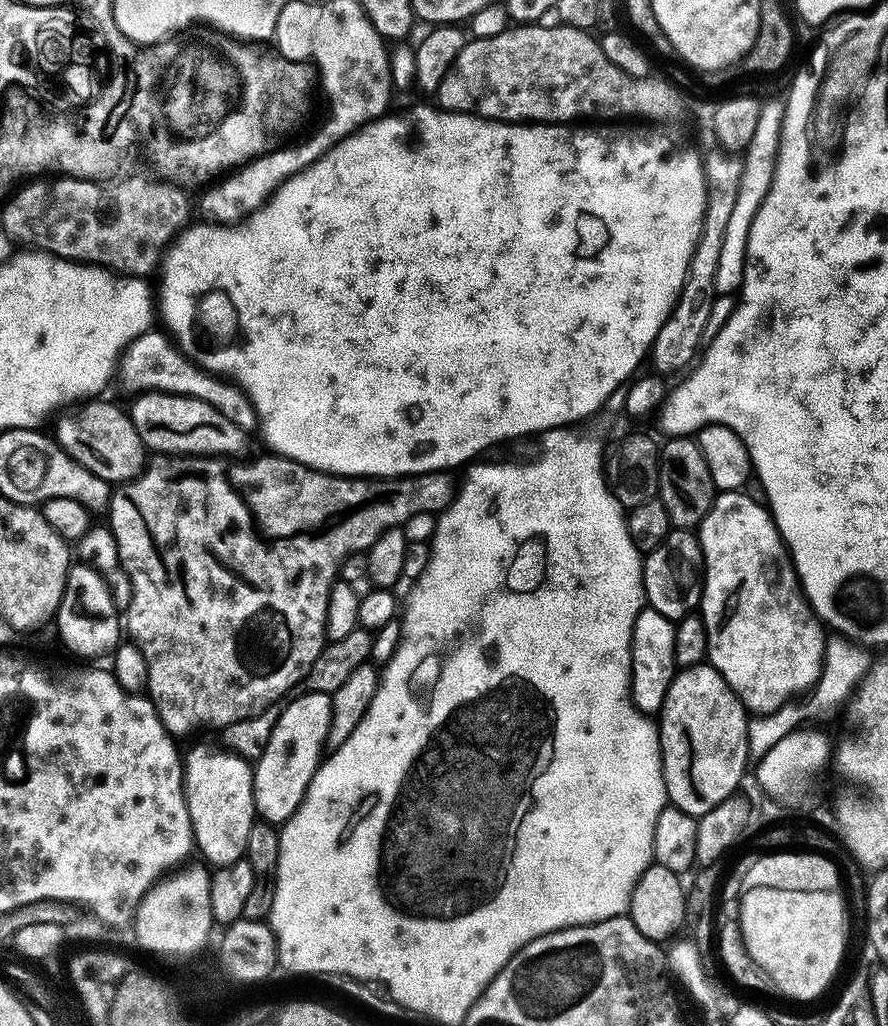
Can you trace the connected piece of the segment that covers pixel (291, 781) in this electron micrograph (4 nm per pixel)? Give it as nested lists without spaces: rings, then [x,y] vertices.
[[[301,691],[299,695],[293,695],[284,704],[282,714],[278,714],[278,722],[274,722],[274,730],[270,730],[266,740],[266,750],[262,750],[260,759],[254,764],[252,793],[256,814],[263,823],[271,826],[283,826],[298,810],[326,752],[332,697],[327,692]]]

